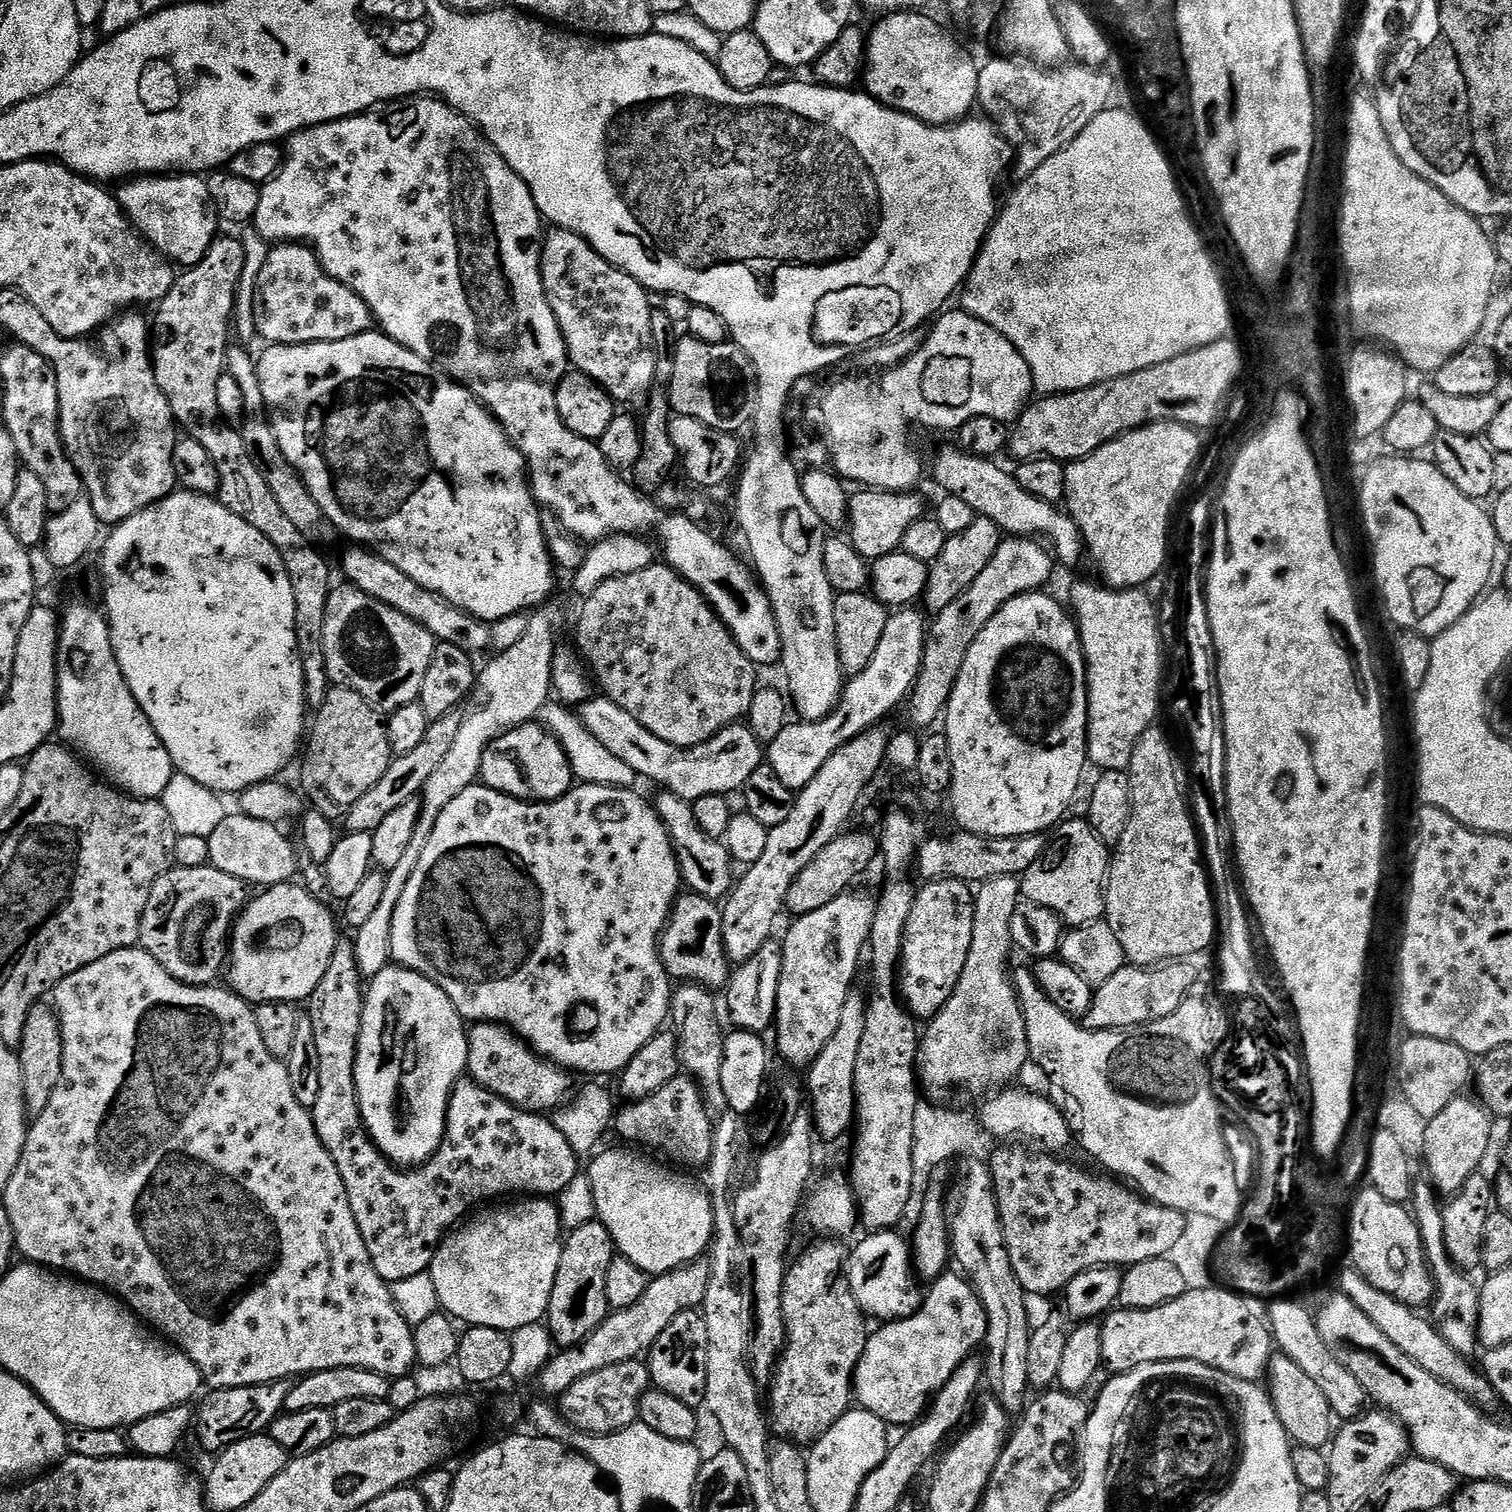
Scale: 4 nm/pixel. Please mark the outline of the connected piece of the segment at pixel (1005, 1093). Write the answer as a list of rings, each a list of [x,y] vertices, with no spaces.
[[[1008,1086],[989,1095],[988,1098],[984,1109],[978,1113],[978,1119],[983,1131],[994,1136],[997,1141],[1023,1142],[1028,1146],[1039,1146],[1048,1154],[1064,1154],[1067,1153],[1064,1151],[1068,1147],[1073,1147],[1072,1127],[1068,1124],[1064,1113],[1052,1103],[1047,1095],[1028,1092],[1021,1086]]]

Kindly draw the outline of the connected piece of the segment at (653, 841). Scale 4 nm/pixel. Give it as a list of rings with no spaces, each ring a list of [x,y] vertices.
[[[483,782],[472,784],[442,814],[438,817],[438,822],[434,826],[434,834],[430,834],[430,842],[426,842],[426,850],[422,850],[422,858],[418,862],[418,870],[406,882],[406,890],[402,893],[401,900],[398,901],[398,910],[394,910],[394,926],[392,927],[392,960],[399,967],[413,968],[418,974],[430,978],[448,995],[450,1002],[459,1010],[461,1016],[468,1022],[487,1022],[489,1024],[503,1024],[512,1029],[516,1035],[523,1038],[528,1043],[529,1048],[545,1060],[552,1060],[565,1070],[576,1072],[589,1072],[589,1077],[600,1078],[607,1072],[619,1074],[623,1072],[625,1066],[650,1043],[656,1033],[665,1027],[664,1019],[667,1021],[670,1016],[672,1006],[672,993],[674,991],[673,981],[670,979],[664,963],[660,957],[660,936],[664,933],[664,927],[668,925],[668,917],[672,915],[672,908],[676,905],[676,899],[682,892],[682,877],[680,874],[680,860],[676,856],[676,848],[672,845],[672,838],[668,833],[668,827],[662,822],[662,818],[651,803],[648,804],[632,788],[619,788],[618,786],[602,786],[601,784],[577,783],[562,798],[547,802],[533,802],[531,800],[519,800],[513,796],[502,794],[498,790],[488,788]]]

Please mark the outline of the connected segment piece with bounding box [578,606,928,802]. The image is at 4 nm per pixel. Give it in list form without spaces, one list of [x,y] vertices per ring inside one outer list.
[[[916,606],[893,611],[886,622],[886,630],[882,630],[882,642],[878,642],[878,650],[874,650],[874,658],[870,658],[870,666],[866,666],[866,670],[862,670],[845,683],[844,695],[840,697],[840,702],[834,711],[821,720],[797,719],[795,722],[789,722],[778,733],[778,738],[767,741],[768,756],[764,756],[765,745],[744,722],[737,722],[730,725],[729,728],[723,728],[717,736],[698,746],[679,748],[670,746],[670,742],[662,742],[662,738],[658,738],[658,734],[650,734],[650,730],[646,730],[646,726],[642,726],[642,722],[638,722],[638,718],[633,718],[627,710],[622,710],[622,706],[618,706],[618,702],[614,702],[603,694],[593,695],[592,699],[585,704],[579,705],[578,715],[588,725],[590,731],[614,755],[622,758],[622,762],[626,762],[626,766],[630,766],[636,771],[637,777],[644,779],[645,776],[646,779],[661,784],[659,787],[663,791],[673,792],[683,800],[691,802],[698,798],[706,798],[706,794],[728,796],[733,794],[732,792],[739,793],[743,789],[744,783],[750,778],[750,774],[754,774],[754,770],[758,770],[765,760],[774,770],[774,774],[778,774],[778,779],[792,792],[799,794],[806,786],[810,786],[814,774],[818,774],[818,770],[822,770],[822,766],[826,766],[826,762],[830,762],[830,758],[839,748],[846,746],[846,742],[858,738],[863,732],[869,732],[871,728],[877,727],[900,703],[904,704],[909,699],[912,686],[920,676],[920,667],[924,657],[924,642],[928,639],[928,628],[926,620],[924,624],[923,615],[925,616],[925,613]]]

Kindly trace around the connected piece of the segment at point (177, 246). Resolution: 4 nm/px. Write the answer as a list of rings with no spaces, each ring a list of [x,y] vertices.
[[[153,174],[119,185],[118,199],[133,228],[173,265],[190,269],[210,250],[222,224],[212,204],[207,179],[196,174]]]

